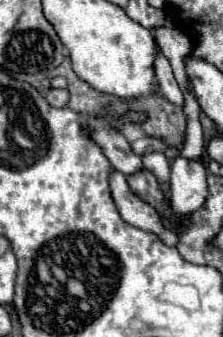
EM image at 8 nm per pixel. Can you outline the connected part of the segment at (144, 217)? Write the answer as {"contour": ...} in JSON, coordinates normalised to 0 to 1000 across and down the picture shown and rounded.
{"contour":[[[498,507],[489,513],[489,555],[498,555],[498,585],[534,620],[534,638],[578,668],[623,674],[668,691],[695,691],[758,733],[794,727],[803,697],[731,668],[722,638],[704,626],[686,626],[686,614],[668,614],[605,573],[587,573],[587,561],[570,555],[561,519],[543,519],[534,507]]]}

